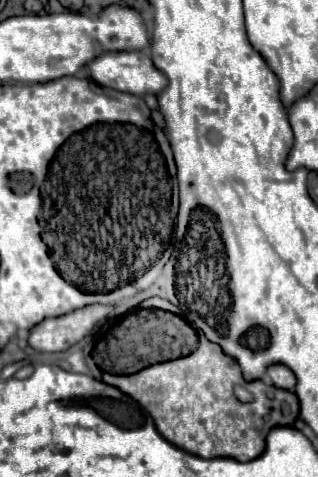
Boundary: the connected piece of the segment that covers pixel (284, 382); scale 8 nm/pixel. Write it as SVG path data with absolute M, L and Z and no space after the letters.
M280 363L270 365L270 367L266 369L266 379L268 379L272 385L276 385L276 387L280 387L280 389L286 389L286 391L294 391L294 387L296 387L296 377L294 377L294 373L292 373L286 365L280 365Z

